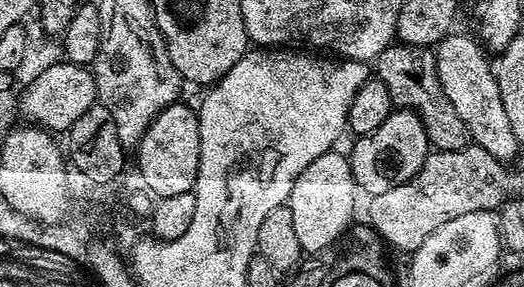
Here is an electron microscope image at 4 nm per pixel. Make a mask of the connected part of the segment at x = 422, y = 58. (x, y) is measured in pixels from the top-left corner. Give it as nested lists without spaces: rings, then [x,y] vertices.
[[[392,44],[386,46],[373,59],[373,74],[385,84],[391,97],[392,107],[401,110],[412,110],[421,120],[425,128],[428,143],[435,150],[457,152],[471,142],[469,132],[457,116],[453,104],[449,104],[449,96],[445,96],[445,88],[441,88],[441,80],[437,76],[435,51],[429,46],[404,46]]]

